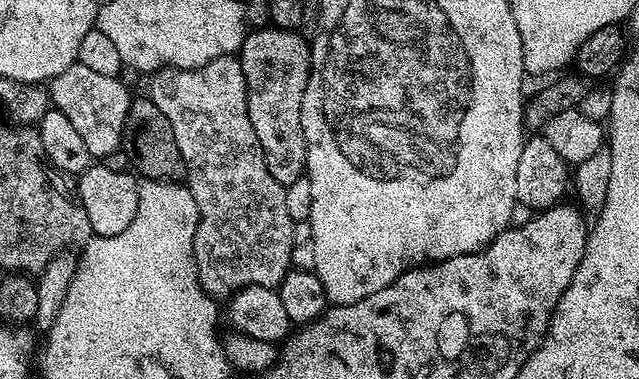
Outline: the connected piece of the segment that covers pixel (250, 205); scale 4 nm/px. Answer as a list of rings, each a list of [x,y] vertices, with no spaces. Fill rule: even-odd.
[[[236,55],[220,56],[202,68],[163,68],[150,80],[153,81],[149,84],[148,99],[153,100],[155,106],[159,106],[159,110],[163,110],[163,114],[167,114],[167,122],[171,122],[171,130],[175,134],[179,154],[185,163],[187,187],[191,190],[191,194],[199,206],[201,217],[197,223],[195,238],[193,239],[193,257],[195,258],[195,266],[203,290],[214,298],[222,298],[221,296],[229,298],[234,293],[249,286],[276,289],[280,285],[281,279],[291,270],[292,264],[289,263],[293,260],[293,228],[295,228],[295,222],[291,218],[291,214],[287,214],[286,185],[275,182],[275,178],[271,178],[271,170],[267,170],[267,162],[263,158],[259,138],[255,138],[255,126],[251,126],[251,118],[247,114],[247,90],[245,89],[245,79],[243,78],[240,59]]]

